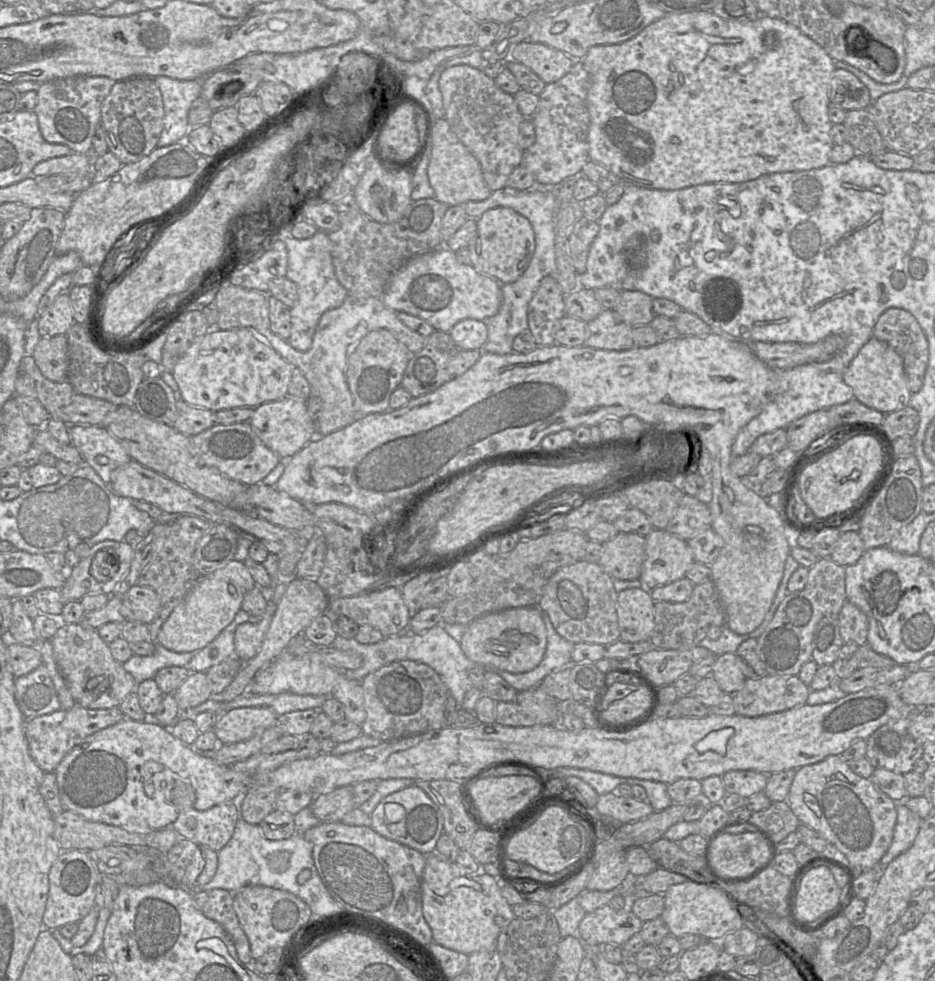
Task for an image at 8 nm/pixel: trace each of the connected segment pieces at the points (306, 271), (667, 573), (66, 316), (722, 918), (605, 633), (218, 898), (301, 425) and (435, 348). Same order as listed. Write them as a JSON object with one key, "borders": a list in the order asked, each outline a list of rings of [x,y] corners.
{"borders":[[[[317,231],[308,239],[283,239],[288,252],[286,278],[298,287],[298,299],[291,307],[291,333],[289,344],[301,352],[308,351],[321,316],[327,310],[340,307],[349,295],[348,290],[339,282],[332,260],[332,244],[328,233]]],[[[654,529],[645,537],[645,540],[645,559],[639,577],[643,584],[650,589],[654,589],[685,578],[686,572],[695,563],[693,552],[687,541],[669,533],[665,529]]],[[[62,292],[43,313],[39,313],[38,330],[42,337],[67,334],[74,324],[69,293]]],[[[687,881],[671,886],[664,894],[664,909],[661,919],[669,929],[669,935],[680,938],[684,935],[698,935],[711,942],[720,942],[725,935],[743,927],[743,920],[736,904],[725,892],[711,883]]],[[[580,560],[558,569],[547,581],[537,608],[546,612],[564,639],[577,643],[598,643],[608,646],[620,639],[616,602],[618,592],[613,578],[598,563]]],[[[224,889],[210,890],[201,911],[204,916],[223,927],[241,962],[249,963],[252,960],[251,948],[233,908],[233,893]]],[[[290,395],[254,408],[249,423],[262,442],[280,458],[294,456],[317,436],[316,423],[307,410],[307,400]]],[[[435,330],[427,337],[426,345],[419,352],[411,354],[401,386],[414,398],[432,393],[465,373],[481,356],[481,350],[463,350],[453,342],[449,333]]]]}

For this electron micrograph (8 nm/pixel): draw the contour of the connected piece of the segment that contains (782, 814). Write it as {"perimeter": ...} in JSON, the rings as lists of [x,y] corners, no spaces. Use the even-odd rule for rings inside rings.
{"perimeter":[[[787,801],[774,802],[766,810],[753,812],[748,823],[759,827],[757,829],[773,843],[778,843],[795,832],[801,824]]]}

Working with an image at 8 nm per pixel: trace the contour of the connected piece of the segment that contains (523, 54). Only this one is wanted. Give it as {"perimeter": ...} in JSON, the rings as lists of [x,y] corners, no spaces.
{"perimeter":[[[525,41],[514,46],[510,60],[518,61],[531,69],[546,84],[558,81],[573,66],[573,59],[563,51],[543,43]]]}

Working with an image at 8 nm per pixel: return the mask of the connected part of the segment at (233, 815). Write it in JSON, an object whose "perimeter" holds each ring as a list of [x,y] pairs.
{"perimeter":[[[224,802],[205,811],[181,810],[171,826],[183,838],[218,852],[231,839],[237,819],[236,806]]]}

